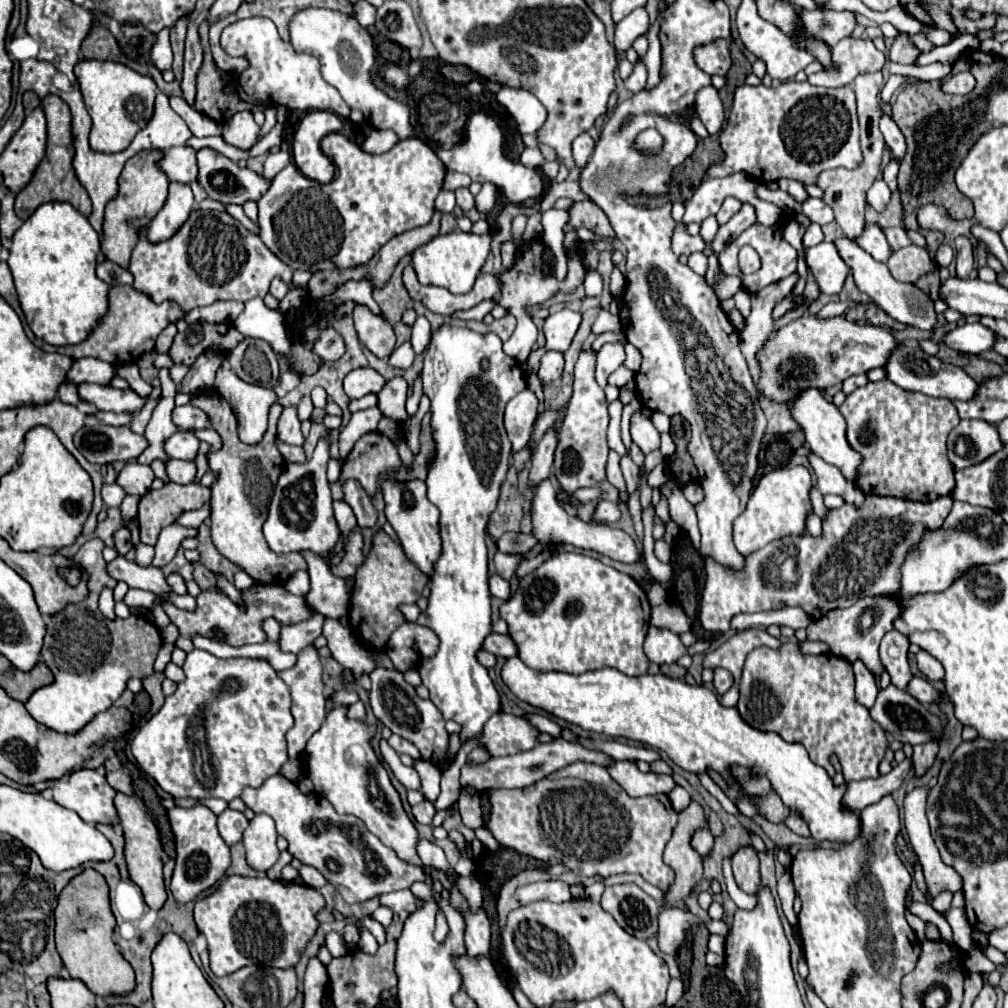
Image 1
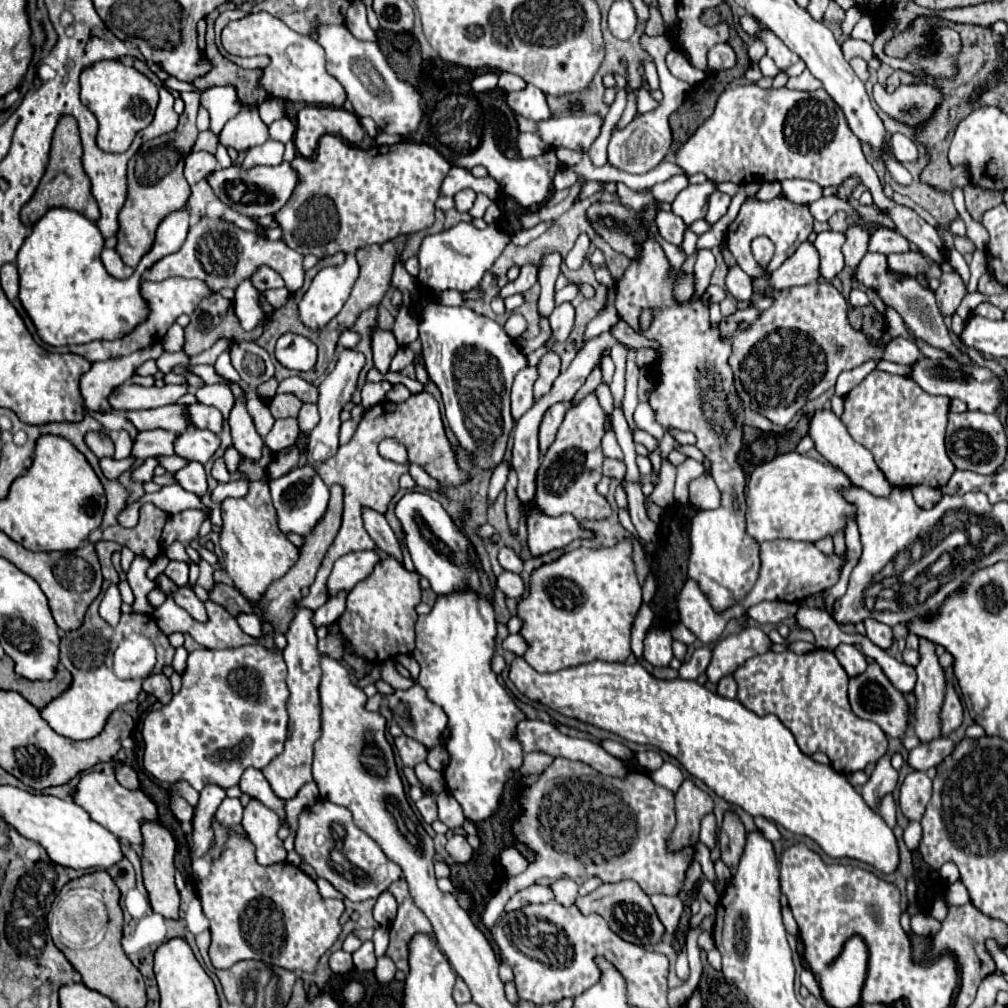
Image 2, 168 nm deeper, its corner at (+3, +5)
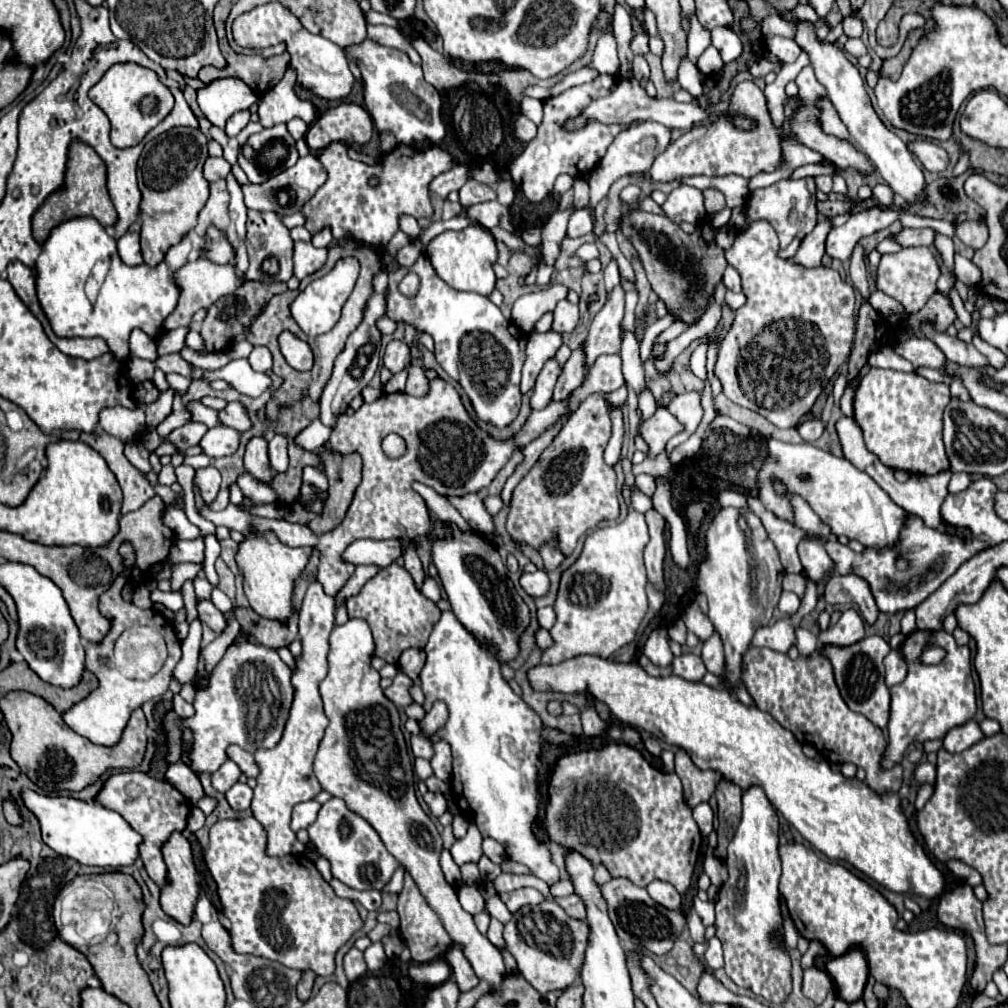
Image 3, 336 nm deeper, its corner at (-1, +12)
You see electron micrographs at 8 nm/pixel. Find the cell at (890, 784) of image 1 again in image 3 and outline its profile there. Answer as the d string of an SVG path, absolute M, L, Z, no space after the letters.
M969 720L953 730L949 730L943 738L943 750L955 754L961 750L967 750L969 746L973 746L973 742L979 742L983 738L979 724L975 720Z

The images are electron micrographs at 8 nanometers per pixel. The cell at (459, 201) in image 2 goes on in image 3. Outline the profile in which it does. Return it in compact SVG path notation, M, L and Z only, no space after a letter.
M471 178L471 180L459 190L459 198L461 198L463 208L469 208L469 206L479 204L479 202L495 200L495 192L493 192L487 184L481 184L481 182L477 182L477 180Z

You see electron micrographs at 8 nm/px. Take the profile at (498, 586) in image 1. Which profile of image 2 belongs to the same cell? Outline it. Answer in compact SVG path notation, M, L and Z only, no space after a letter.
M505 571L505 573L499 575L497 585L499 585L499 589L501 589L507 597L523 597L523 593L525 593L525 583L523 583L523 579L521 579L519 575L515 575L515 573L509 573L509 571Z

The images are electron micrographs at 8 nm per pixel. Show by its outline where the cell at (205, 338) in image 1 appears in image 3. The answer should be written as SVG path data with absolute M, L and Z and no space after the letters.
M243 282L235 294L229 294L229 296L223 296L217 300L217 304L213 304L209 310L207 310L207 316L201 324L201 338L205 342L205 352L223 352L229 348L229 338L235 336L235 334L241 334L245 332L251 322L265 310L265 306L269 304L269 300L277 294L277 292L285 292L287 290L287 284L285 282L273 282L269 286L261 284L261 282Z

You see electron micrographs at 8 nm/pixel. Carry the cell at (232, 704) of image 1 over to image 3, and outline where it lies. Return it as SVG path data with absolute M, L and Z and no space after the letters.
M239 632L233 644L227 648L221 662L213 668L207 686L197 686L193 700L195 714L191 718L179 718L181 732L189 730L193 734L193 742L189 744L187 750L183 750L189 758L189 768L197 774L217 772L219 766L229 758L227 748L231 744L237 744L247 752L255 752L257 748L275 748L283 736L291 702L293 702L291 668L279 658L279 654L273 648L259 644L253 634Z

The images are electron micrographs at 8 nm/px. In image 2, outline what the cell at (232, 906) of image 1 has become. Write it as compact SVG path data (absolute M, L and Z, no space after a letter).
M229 833L223 853L211 861L211 873L197 883L197 891L203 903L203 913L211 923L211 963L215 969L229 969L237 961L257 959L269 965L277 965L289 971L313 973L321 955L337 941L341 933L339 917L345 911L343 901L323 899L315 881L291 863L277 863L263 867L255 859L255 847L247 835Z

